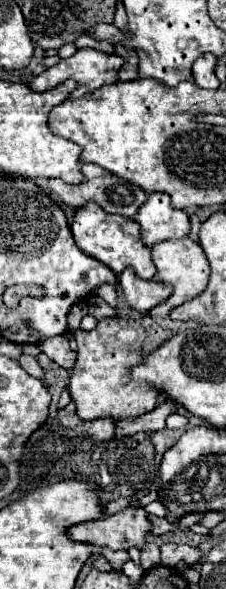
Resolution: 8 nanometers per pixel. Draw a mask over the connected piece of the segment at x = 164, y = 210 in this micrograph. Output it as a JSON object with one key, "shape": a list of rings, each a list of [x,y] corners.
{"shape":[[[149,194],[135,220],[141,224],[141,238],[147,246],[171,238],[185,238],[191,230],[189,214],[185,210],[173,208],[167,194]]]}

